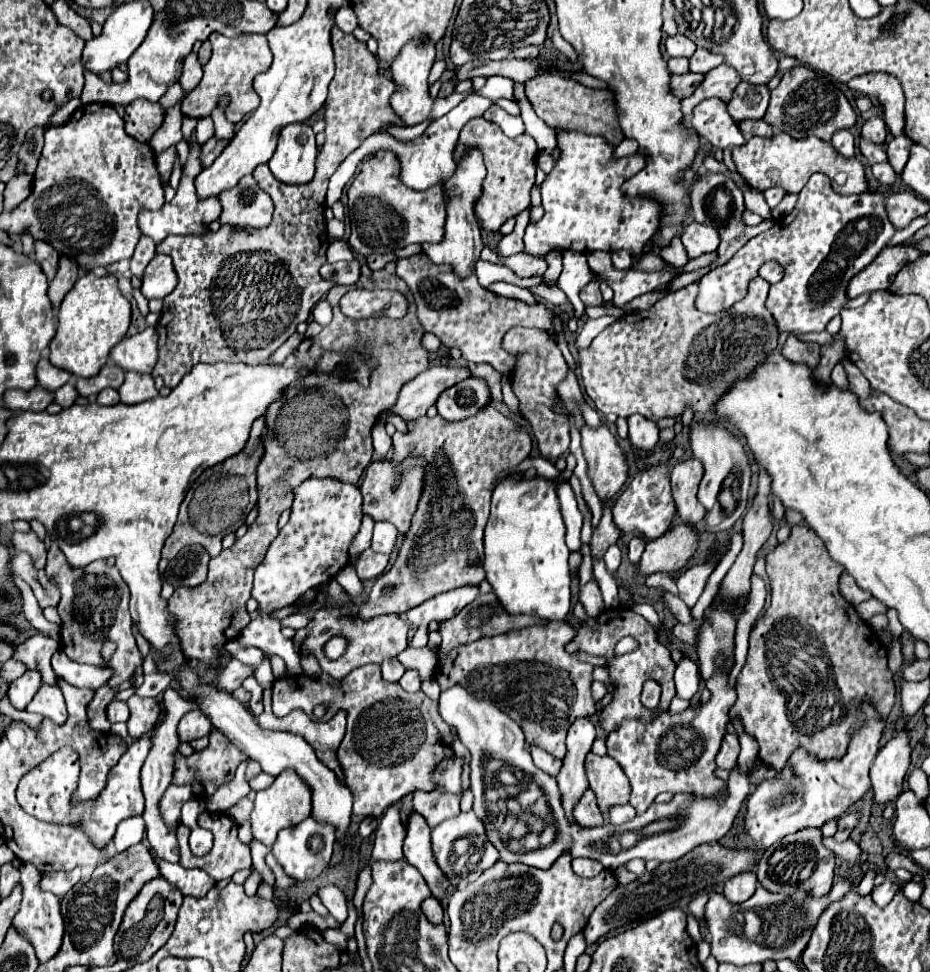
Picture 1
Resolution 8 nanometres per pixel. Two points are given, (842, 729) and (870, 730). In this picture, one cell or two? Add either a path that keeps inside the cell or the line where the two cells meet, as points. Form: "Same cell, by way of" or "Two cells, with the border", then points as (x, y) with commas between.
Two cells, with the border (839, 757), (844, 756), (844, 754), (847, 752), (852, 734), (854, 734), (854, 732), (856, 732), (856, 730), (862, 725), (862, 703)

